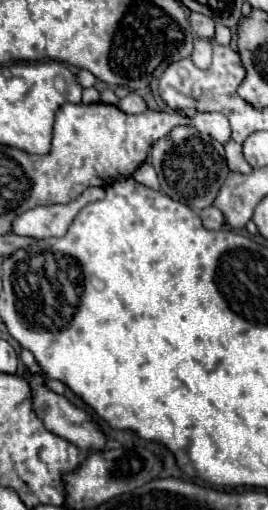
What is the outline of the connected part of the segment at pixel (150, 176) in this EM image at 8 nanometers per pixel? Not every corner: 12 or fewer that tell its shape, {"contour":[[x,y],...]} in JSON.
{"contour":[[143,163],[134,179],[149,188],[160,190],[154,168]]}

